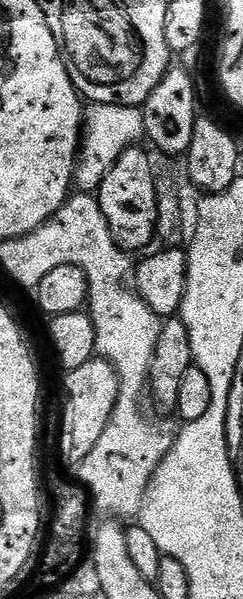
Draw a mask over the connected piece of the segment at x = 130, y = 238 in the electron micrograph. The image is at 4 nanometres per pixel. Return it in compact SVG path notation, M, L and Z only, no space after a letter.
M136 145L125 149L121 157L105 173L97 192L101 213L109 225L113 241L122 251L136 253L146 252L152 242L156 242L155 222L157 221L157 189L155 188L156 168L151 168L151 159Z

